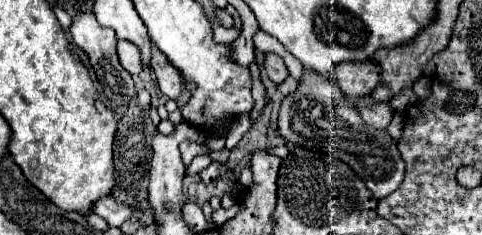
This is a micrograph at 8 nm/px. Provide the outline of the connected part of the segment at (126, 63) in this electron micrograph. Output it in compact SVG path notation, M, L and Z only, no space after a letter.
M118 40L118 56L120 56L120 64L132 74L140 74L142 72L142 56L140 50L136 48L136 44L128 42L128 40Z

